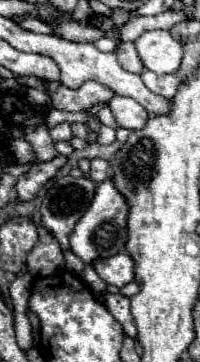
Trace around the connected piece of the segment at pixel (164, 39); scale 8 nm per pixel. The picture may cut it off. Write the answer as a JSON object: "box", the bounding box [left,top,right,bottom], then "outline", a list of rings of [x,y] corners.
{"box":[136,30,182,74],"outline":[[[148,30],[136,40],[144,66],[156,74],[174,74],[182,62],[182,44],[168,30]]]}

